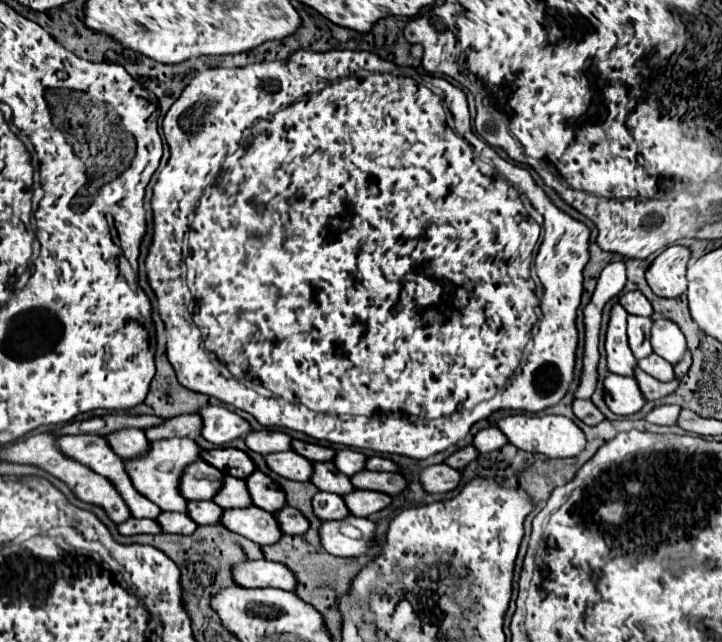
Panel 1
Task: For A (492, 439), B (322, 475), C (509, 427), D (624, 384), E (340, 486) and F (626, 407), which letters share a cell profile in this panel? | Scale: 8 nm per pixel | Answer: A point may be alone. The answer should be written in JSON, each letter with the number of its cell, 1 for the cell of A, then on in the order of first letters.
{"A":1,"B":2,"C":3,"D":4,"E":2,"F":4}

